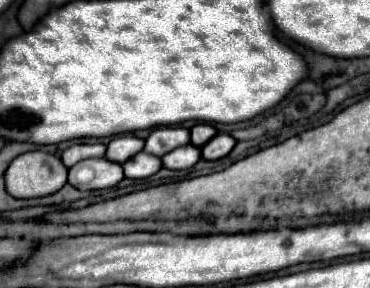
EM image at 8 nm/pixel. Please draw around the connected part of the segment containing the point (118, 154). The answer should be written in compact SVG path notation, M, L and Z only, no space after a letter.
M120 135L120 137L114 137L108 143L106 159L114 161L114 163L124 163L126 159L134 157L142 149L144 149L144 141L142 139L138 139L134 135Z

